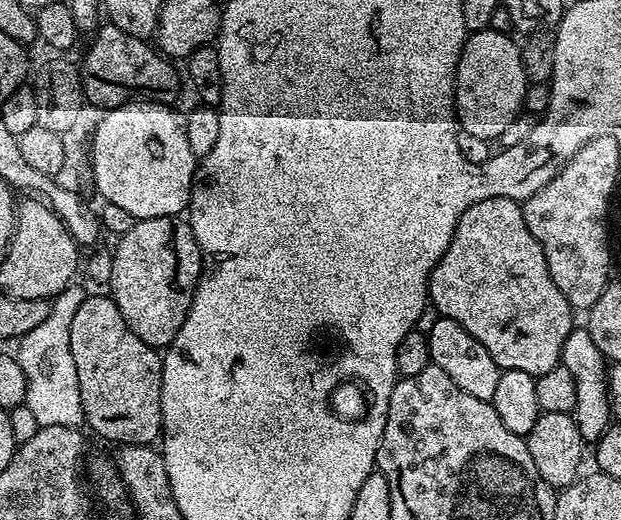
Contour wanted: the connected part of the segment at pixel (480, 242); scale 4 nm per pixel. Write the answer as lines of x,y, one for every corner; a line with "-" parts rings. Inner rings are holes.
489,197
489,201
477,201
477,205
469,205
469,209
465,209
461,221
457,221
453,241
449,241
449,249
445,249
441,261
435,263
431,279
427,282
427,294
430,306
436,307
442,318
457,321
457,325
461,325
470,335
477,337
477,341
481,341
481,345
485,345
485,349
489,349
489,357
493,357
493,361
497,361
497,365
502,370
521,369
521,373
529,373
538,377
560,366
565,337
569,337
569,333
573,330
573,322
571,323
573,304
565,297
565,293
561,293
561,289
557,289
557,285
553,285
553,277
549,277
549,265
545,261
545,253
541,249
537,237
533,237
533,233
529,233
529,229
525,225
522,206
516,200
505,197

